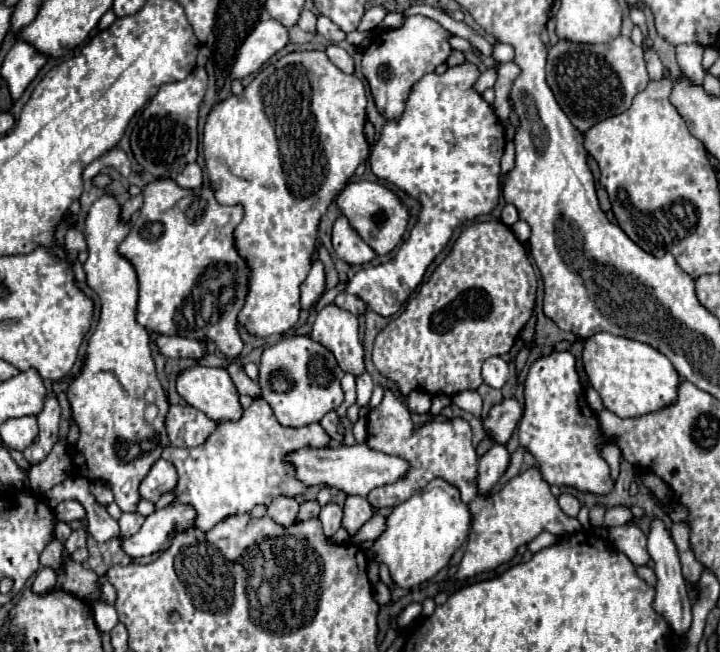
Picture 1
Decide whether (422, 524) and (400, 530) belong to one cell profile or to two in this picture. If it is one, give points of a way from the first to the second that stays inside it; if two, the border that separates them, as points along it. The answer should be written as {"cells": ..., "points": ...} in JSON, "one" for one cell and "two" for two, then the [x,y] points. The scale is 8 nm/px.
{"cells":"one","points":[[415,541]]}

